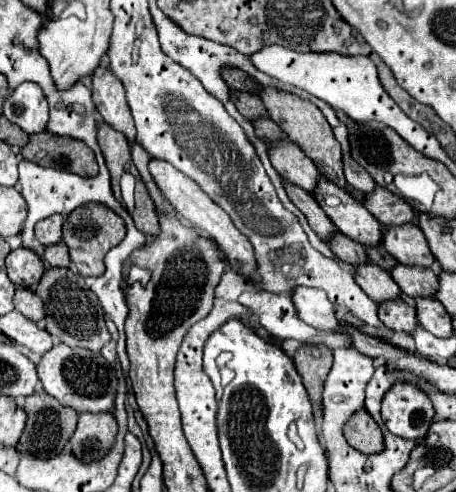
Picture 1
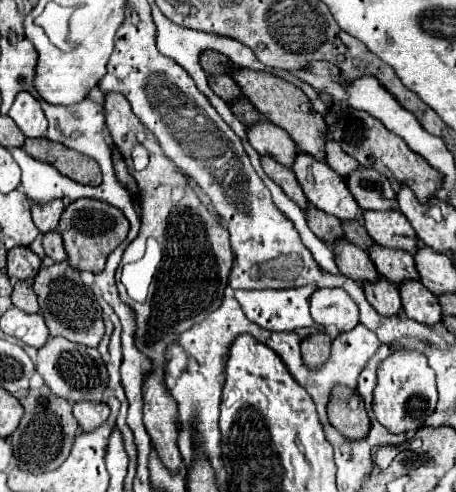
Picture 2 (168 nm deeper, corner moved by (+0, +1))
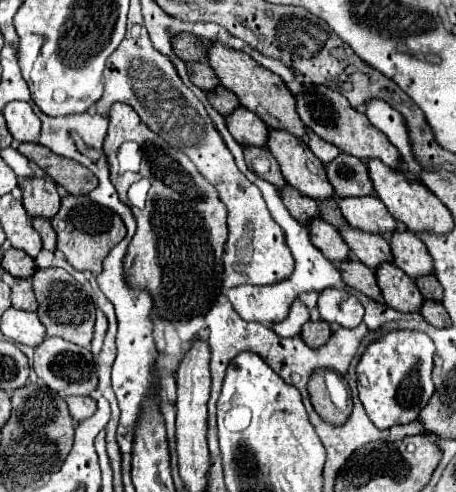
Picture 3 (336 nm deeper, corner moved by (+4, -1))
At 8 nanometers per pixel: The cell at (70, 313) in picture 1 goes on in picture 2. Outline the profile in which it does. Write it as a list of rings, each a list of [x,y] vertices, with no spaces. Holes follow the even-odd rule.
[[[67,262],[41,268],[33,280],[33,290],[39,298],[39,306],[41,306],[41,312],[43,312],[43,318],[51,336],[63,336],[71,342],[97,348],[97,344],[101,342],[105,334],[101,306],[95,300],[95,294],[89,288],[85,290],[79,270],[73,270]]]

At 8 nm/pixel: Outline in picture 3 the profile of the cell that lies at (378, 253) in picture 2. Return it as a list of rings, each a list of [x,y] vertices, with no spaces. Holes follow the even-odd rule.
[[[347,226],[347,230],[339,230],[339,232],[345,244],[349,246],[351,254],[355,254],[355,258],[359,258],[359,262],[369,266],[371,270],[375,270],[375,266],[379,266],[381,262],[393,262],[391,248],[381,234],[363,232],[353,226]]]

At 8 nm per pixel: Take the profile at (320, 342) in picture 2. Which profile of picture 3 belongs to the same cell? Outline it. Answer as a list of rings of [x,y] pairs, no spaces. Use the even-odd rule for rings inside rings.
[[[319,320],[319,322],[307,322],[307,326],[303,326],[301,330],[301,338],[305,340],[307,346],[311,348],[317,348],[317,346],[323,346],[331,336],[331,328],[327,322]]]

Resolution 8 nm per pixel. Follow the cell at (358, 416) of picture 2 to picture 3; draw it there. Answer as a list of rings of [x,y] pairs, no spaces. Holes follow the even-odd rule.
[[[315,370],[315,374],[311,374],[309,378],[309,384],[307,384],[307,390],[309,390],[309,398],[311,398],[311,404],[315,408],[315,412],[329,424],[343,424],[343,420],[347,420],[349,416],[349,408],[345,410],[339,410],[331,398],[329,398],[329,392],[325,388],[325,382],[323,382],[323,372],[321,370]]]

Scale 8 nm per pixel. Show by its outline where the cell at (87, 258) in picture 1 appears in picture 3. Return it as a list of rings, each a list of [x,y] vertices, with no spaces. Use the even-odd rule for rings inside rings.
[[[71,194],[61,200],[61,208],[51,218],[51,224],[53,224],[53,230],[57,232],[57,250],[63,252],[65,260],[75,270],[89,270],[93,274],[101,272],[103,258],[125,236],[125,224],[113,210],[101,208],[97,204],[87,206],[87,202],[83,204],[77,196],[71,196]]]

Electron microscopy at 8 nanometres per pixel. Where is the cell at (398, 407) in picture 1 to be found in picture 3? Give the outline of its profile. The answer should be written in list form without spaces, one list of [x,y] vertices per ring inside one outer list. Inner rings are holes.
[[[391,330],[375,338],[357,362],[357,390],[369,420],[387,430],[395,424],[409,424],[417,418],[419,410],[433,394],[433,356],[435,344],[425,332],[417,330]]]

